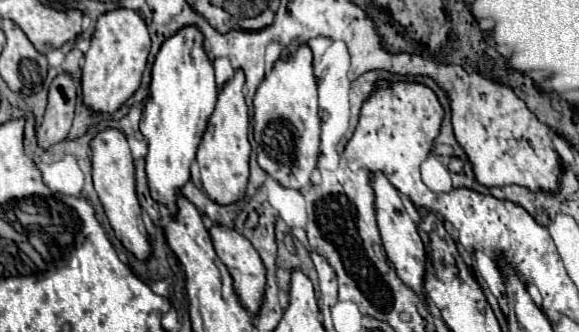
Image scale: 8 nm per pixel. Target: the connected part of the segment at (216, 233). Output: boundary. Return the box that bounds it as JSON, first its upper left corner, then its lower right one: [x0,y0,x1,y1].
[209,224,265,316]

